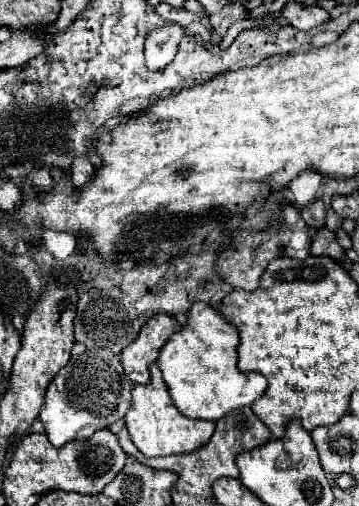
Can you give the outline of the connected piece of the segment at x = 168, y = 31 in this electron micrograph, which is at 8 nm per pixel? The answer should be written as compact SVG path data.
M166 24L162 28L154 28L146 34L144 52L148 70L162 70L178 50L178 44L184 36L184 28L178 24Z

